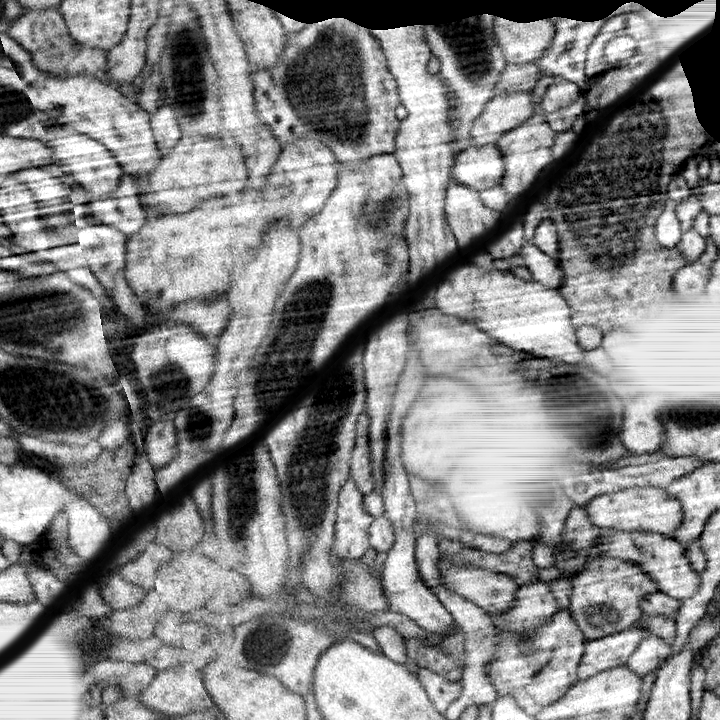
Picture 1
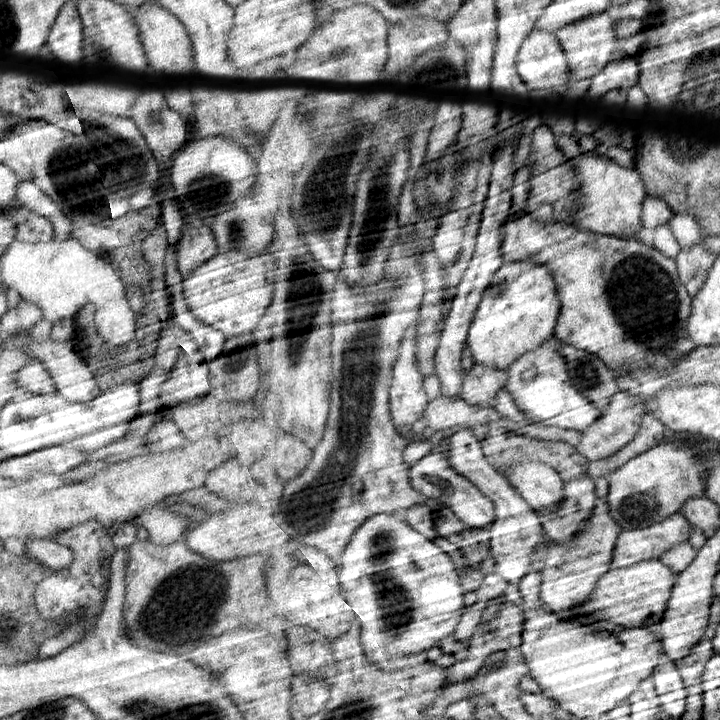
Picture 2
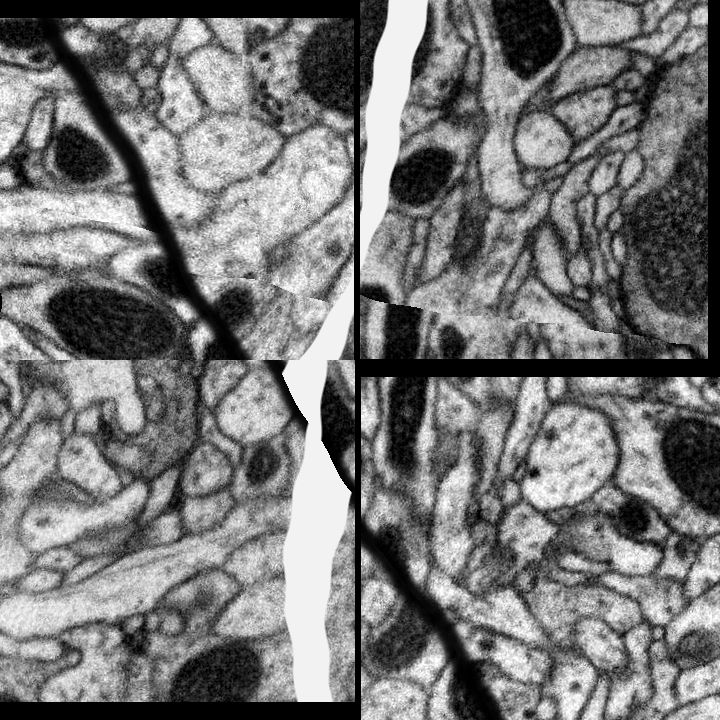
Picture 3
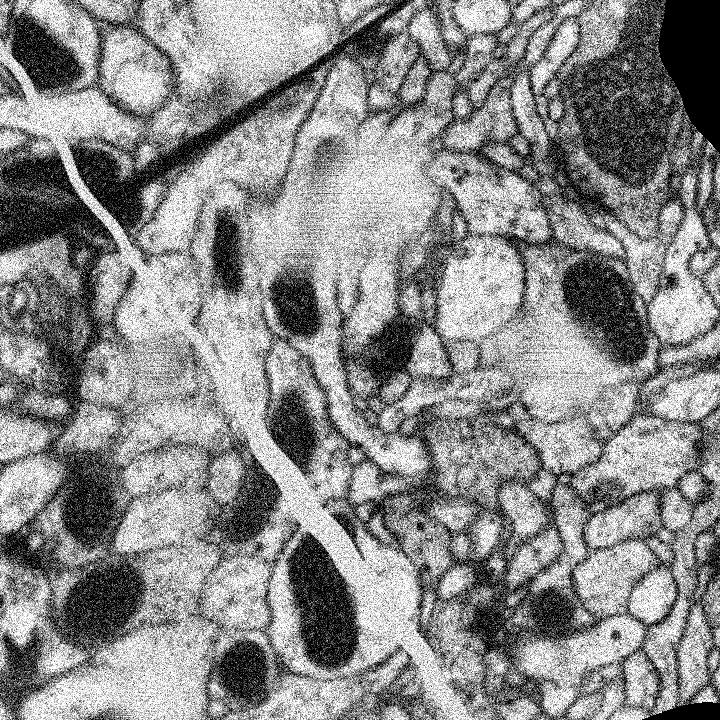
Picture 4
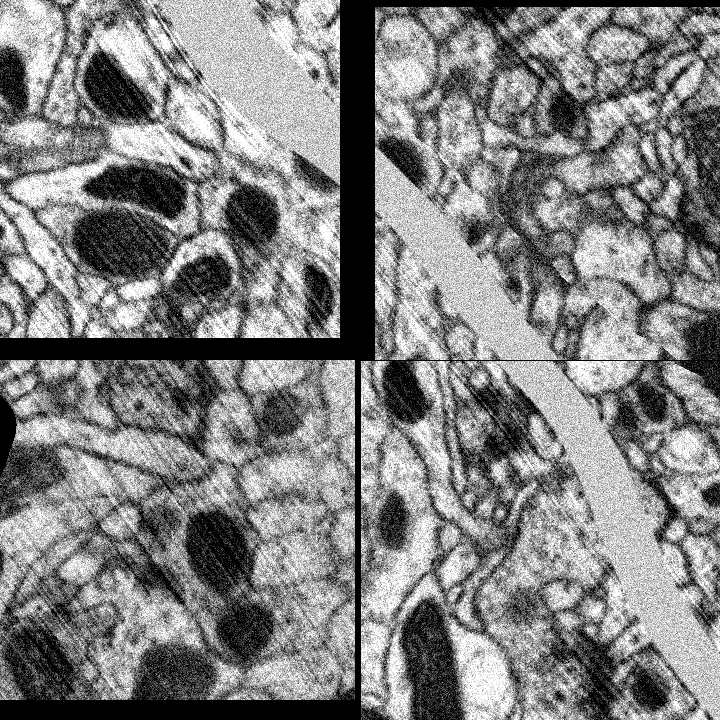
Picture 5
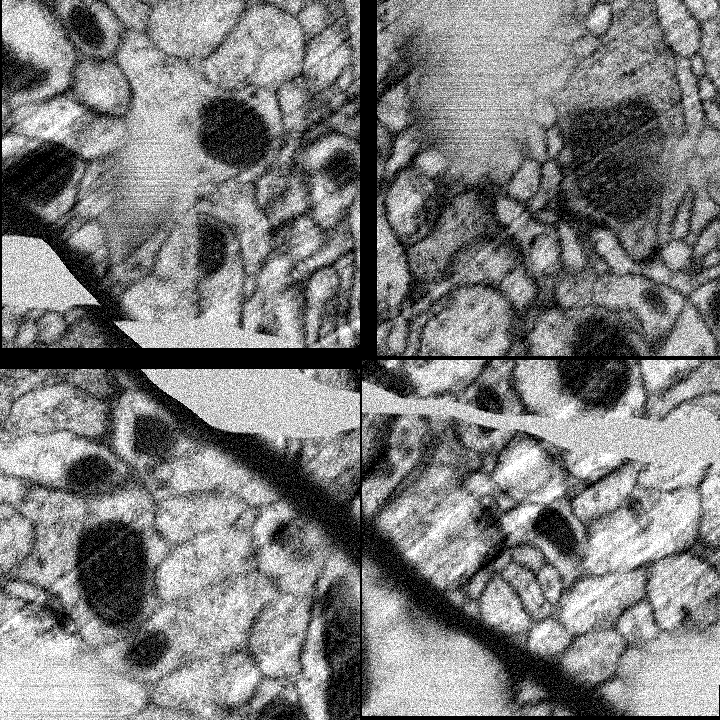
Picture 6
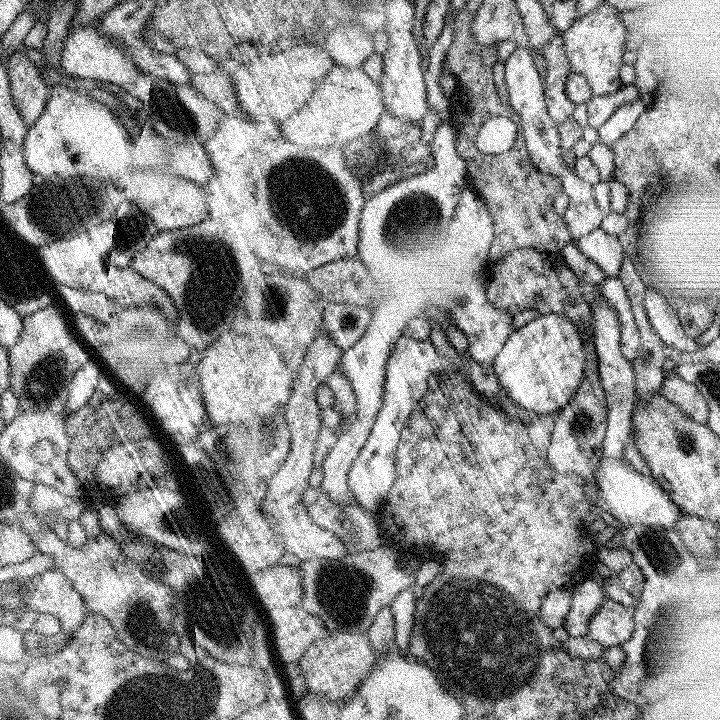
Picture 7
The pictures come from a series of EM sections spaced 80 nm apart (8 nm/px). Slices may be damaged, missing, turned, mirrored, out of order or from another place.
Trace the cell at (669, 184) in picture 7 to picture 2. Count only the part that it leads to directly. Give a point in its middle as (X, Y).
(709, 84)

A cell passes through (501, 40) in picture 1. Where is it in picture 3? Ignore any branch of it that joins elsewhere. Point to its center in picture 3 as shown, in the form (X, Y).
(597, 22)

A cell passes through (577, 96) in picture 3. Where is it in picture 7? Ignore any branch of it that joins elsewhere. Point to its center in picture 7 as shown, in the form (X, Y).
(596, 46)

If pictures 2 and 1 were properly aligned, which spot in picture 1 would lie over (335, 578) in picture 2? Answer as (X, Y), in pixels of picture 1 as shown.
(307, 708)

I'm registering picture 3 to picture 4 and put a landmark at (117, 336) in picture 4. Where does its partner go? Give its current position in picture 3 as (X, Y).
(222, 435)

